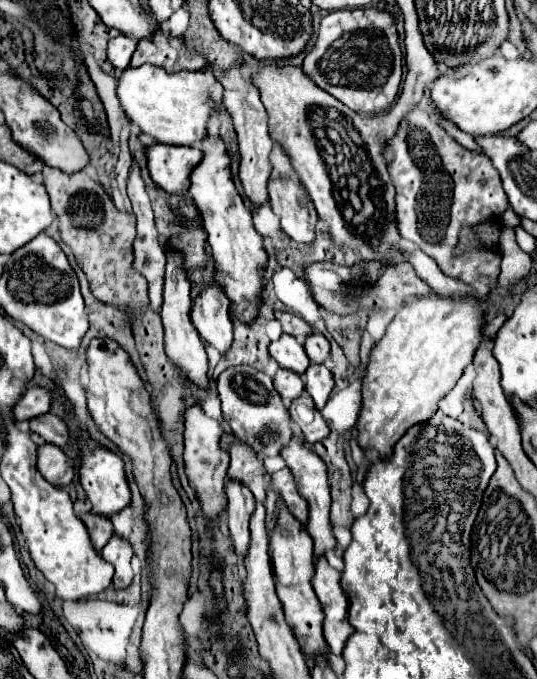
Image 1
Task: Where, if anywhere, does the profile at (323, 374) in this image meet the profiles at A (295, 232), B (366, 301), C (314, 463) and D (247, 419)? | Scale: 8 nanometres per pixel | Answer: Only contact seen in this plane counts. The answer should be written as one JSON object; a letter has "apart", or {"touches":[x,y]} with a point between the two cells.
{"A":"apart","B":"apart","C":"apart","D":"apart"}

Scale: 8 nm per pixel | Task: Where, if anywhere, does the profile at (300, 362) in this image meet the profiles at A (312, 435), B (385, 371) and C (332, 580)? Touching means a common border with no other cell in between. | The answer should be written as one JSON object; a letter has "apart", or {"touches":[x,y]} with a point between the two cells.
{"A":"apart","B":"apart","C":"apart"}

